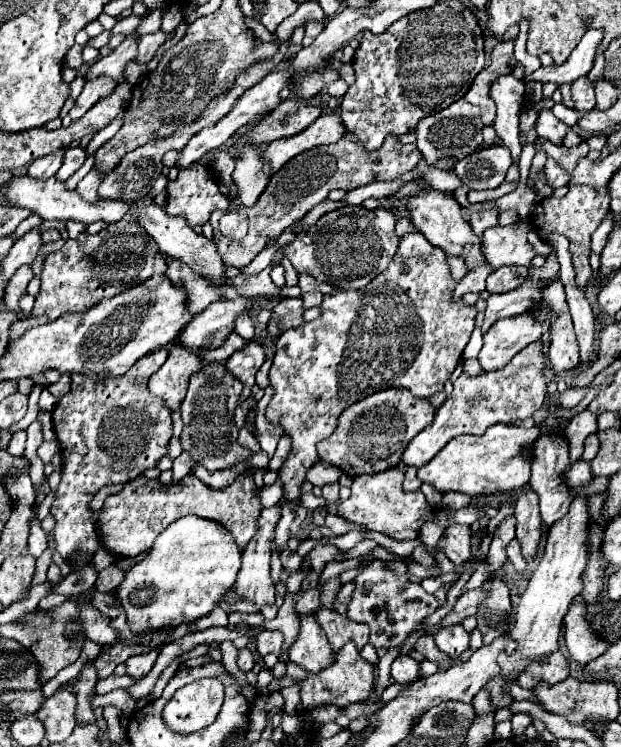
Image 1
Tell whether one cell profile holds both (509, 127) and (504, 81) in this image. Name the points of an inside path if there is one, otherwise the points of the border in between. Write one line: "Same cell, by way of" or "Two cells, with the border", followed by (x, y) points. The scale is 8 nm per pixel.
Same cell, by way of (506, 104)

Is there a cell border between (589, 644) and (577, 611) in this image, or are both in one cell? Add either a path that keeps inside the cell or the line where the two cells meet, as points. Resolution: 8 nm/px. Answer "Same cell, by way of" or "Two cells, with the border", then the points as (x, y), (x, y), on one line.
Same cell, by way of (580, 627)

